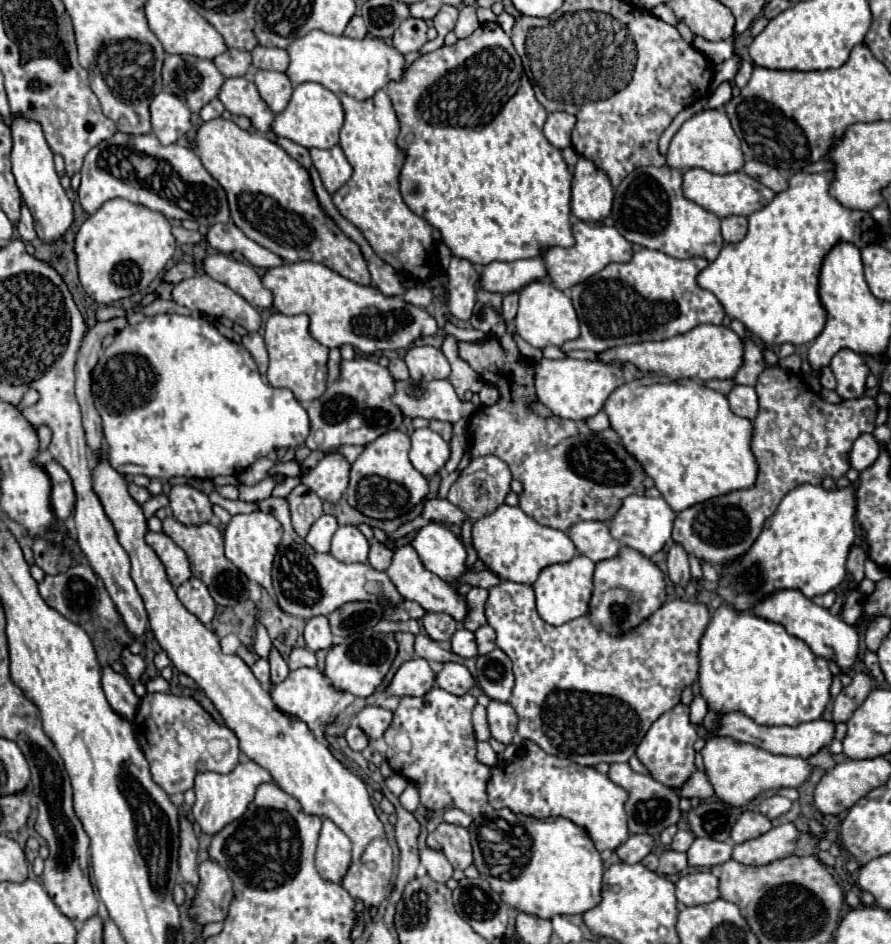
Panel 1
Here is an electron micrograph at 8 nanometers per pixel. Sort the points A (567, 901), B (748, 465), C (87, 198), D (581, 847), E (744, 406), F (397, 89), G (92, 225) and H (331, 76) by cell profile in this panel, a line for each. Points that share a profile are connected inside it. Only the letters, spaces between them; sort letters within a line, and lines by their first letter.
A D
B
C
E
F
G
H

